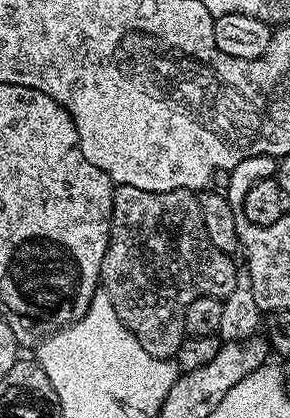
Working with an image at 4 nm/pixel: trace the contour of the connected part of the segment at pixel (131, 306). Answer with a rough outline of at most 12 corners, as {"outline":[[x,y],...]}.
{"outline":[[192,189],[112,191],[102,291],[158,360],[241,274]]}

